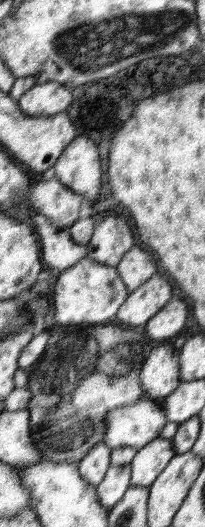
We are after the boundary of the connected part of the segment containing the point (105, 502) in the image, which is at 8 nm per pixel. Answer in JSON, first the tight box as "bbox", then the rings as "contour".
{"bbox":[96,465,133,509],"contour":[[[128,465],[121,466],[121,468],[110,467],[103,482],[96,486],[102,505],[108,509],[117,506],[122,496],[133,486],[132,477],[133,470]]]}

